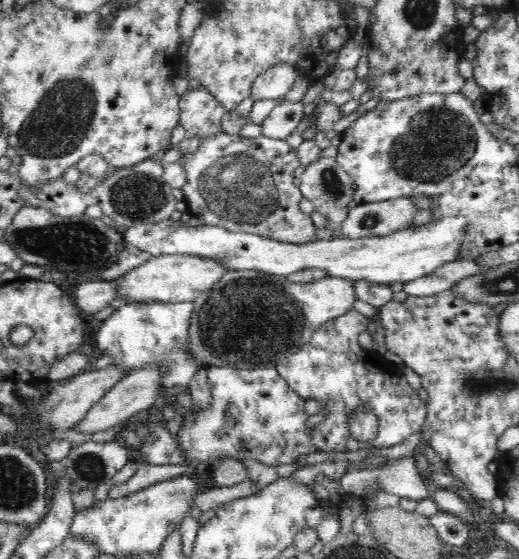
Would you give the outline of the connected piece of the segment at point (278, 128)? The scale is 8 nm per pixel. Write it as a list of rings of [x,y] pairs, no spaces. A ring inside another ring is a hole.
[[[283,96],[283,98],[277,100],[277,105],[264,120],[262,135],[267,138],[285,140],[297,130],[297,126],[303,116],[302,102],[290,105]]]

